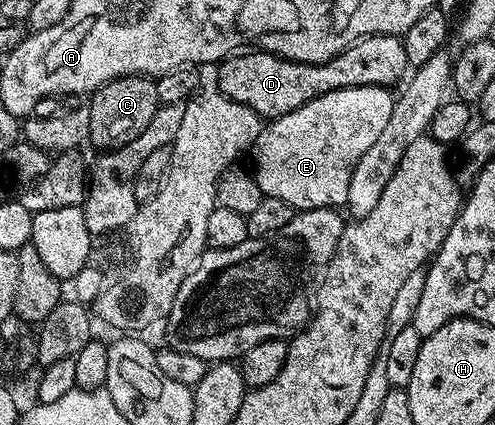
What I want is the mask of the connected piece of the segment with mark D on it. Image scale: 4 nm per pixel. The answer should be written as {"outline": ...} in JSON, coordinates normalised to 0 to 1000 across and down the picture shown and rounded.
{"outline":[[[792,82],[735,85],[697,113],[685,132],[675,132],[653,151],[610,151],[604,141],[556,132],[552,122],[497,118],[446,144],[436,167],[438,214],[446,224],[501,249],[519,273],[560,278],[590,259],[606,259],[606,249],[671,212],[735,202],[776,207],[796,202],[796,195],[802,200],[822,176],[824,153],[810,92]]]}

